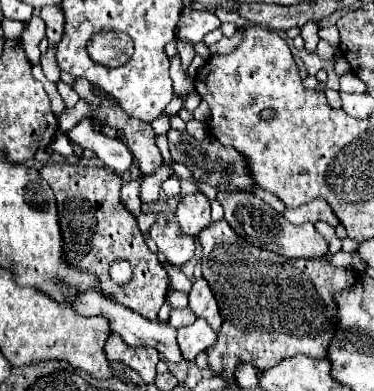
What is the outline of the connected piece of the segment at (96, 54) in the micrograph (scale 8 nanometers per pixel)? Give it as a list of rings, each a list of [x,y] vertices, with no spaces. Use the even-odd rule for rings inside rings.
[[[98,34],[92,36],[88,44],[88,54],[94,62],[106,66],[106,68],[118,68],[126,64],[126,60],[132,56],[132,40],[126,34]]]

